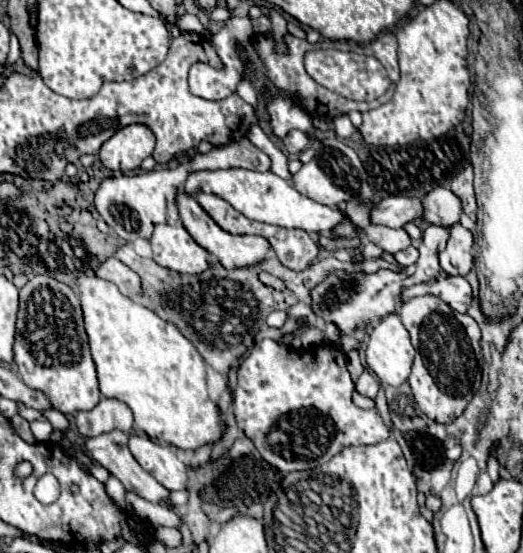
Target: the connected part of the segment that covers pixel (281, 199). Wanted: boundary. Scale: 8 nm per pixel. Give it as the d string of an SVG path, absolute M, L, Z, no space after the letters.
M226 169L226 171L198 171L190 173L184 185L186 193L196 195L196 191L216 193L226 199L236 211L244 213L248 219L286 227L286 229L302 229L306 233L324 233L330 235L336 225L346 221L346 213L338 207L320 205L304 195L300 195L292 185L276 177L272 171L248 171L248 169Z

